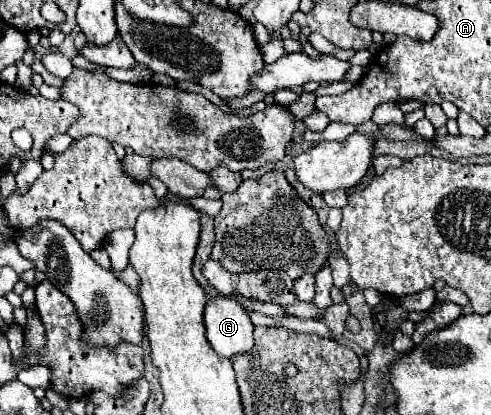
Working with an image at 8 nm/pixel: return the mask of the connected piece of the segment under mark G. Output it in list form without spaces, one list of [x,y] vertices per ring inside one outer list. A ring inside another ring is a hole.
[[[209,298],[203,314],[207,340],[219,356],[233,358],[253,348],[253,324],[243,306],[231,298]]]

